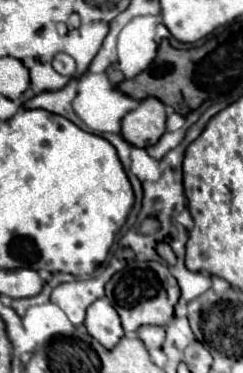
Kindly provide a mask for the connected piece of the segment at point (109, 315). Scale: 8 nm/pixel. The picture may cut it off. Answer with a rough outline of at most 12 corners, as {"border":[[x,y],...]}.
{"border":[[107,298],[87,308],[85,328],[105,348],[123,338]]}

